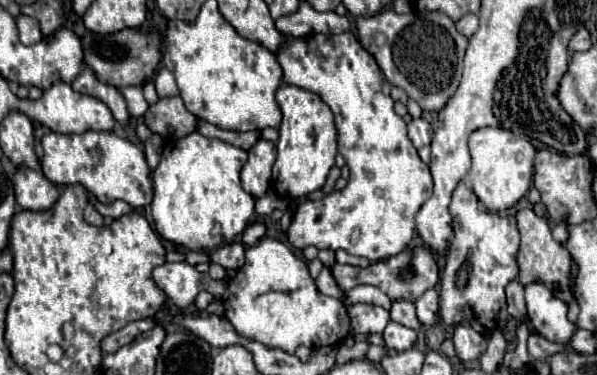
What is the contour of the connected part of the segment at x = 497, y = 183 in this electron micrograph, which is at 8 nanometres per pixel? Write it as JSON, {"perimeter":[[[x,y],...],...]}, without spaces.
{"perimeter":[[[482,127],[470,135],[468,145],[472,155],[472,167],[466,177],[476,197],[486,205],[488,211],[502,211],[516,205],[530,189],[534,173],[532,161],[536,149],[530,145],[529,138],[522,133],[512,133],[502,127]]]}

